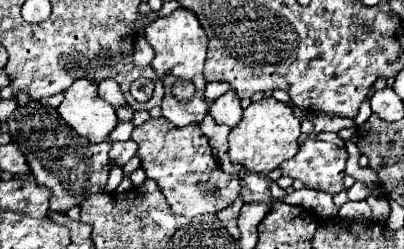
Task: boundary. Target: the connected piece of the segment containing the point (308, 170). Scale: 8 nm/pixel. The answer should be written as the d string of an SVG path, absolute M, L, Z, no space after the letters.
M307 139L293 159L283 161L281 173L301 179L309 189L339 193L343 189L347 157L345 147L319 139Z

